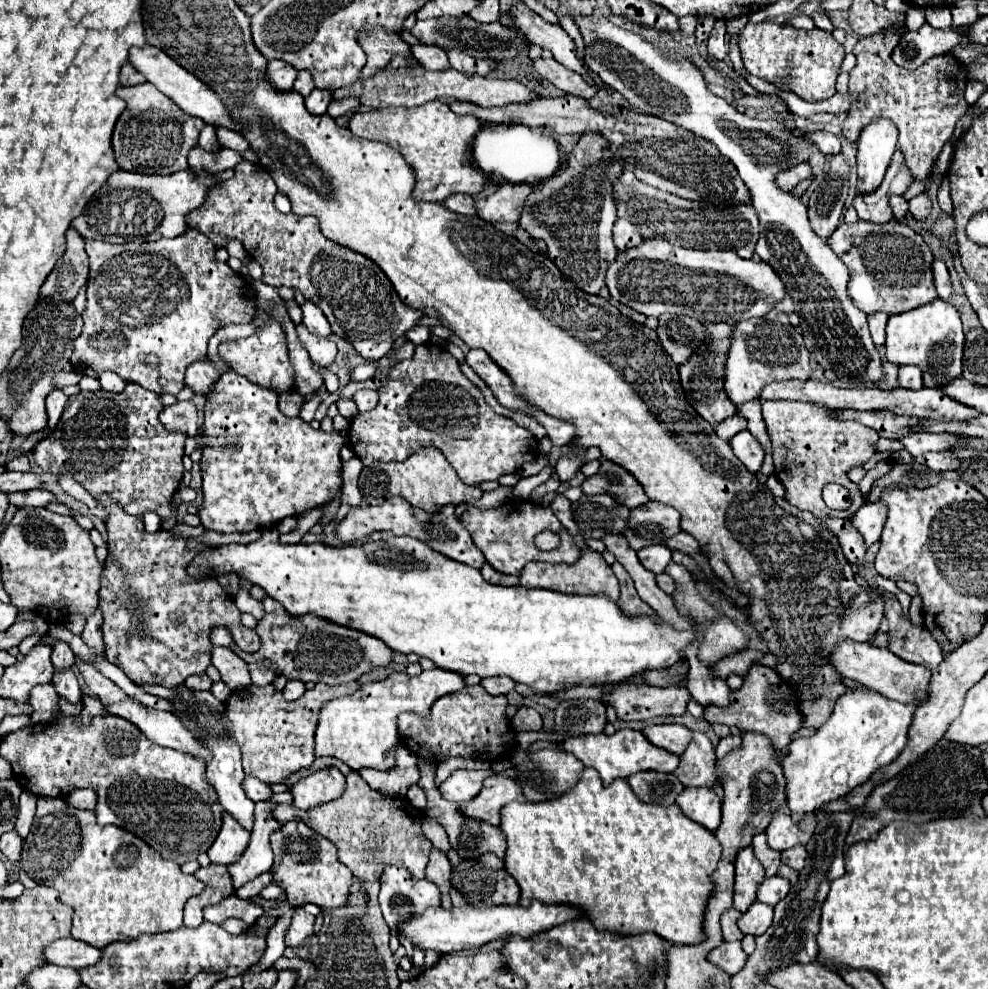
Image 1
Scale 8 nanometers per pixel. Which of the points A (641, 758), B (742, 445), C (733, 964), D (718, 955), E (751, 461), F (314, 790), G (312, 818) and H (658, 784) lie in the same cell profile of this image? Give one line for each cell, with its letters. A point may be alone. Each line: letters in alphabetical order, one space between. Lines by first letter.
A
B E
C D
F
G
H

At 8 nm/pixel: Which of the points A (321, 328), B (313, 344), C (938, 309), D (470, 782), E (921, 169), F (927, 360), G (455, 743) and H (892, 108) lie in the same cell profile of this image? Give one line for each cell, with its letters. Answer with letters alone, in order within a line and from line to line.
A
B
C F
D
E H
G

